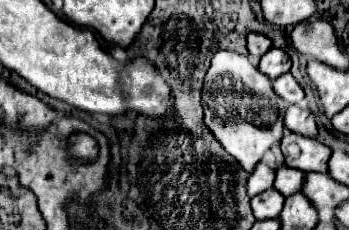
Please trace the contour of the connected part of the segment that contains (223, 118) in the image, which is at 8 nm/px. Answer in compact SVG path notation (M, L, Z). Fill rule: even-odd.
M219 50L215 52L203 84L203 110L205 124L219 140L219 144L231 154L237 164L251 172L263 154L283 136L283 112L285 100L279 100L271 88L271 80L263 76L247 56Z

